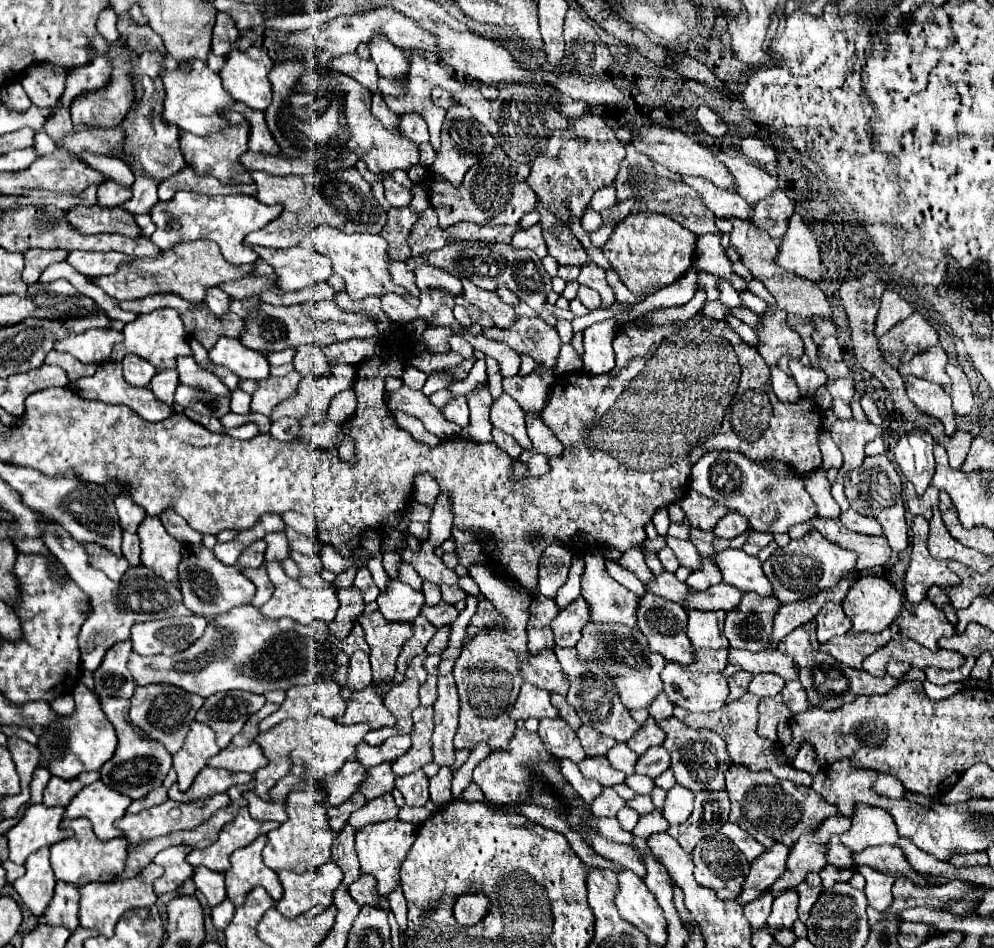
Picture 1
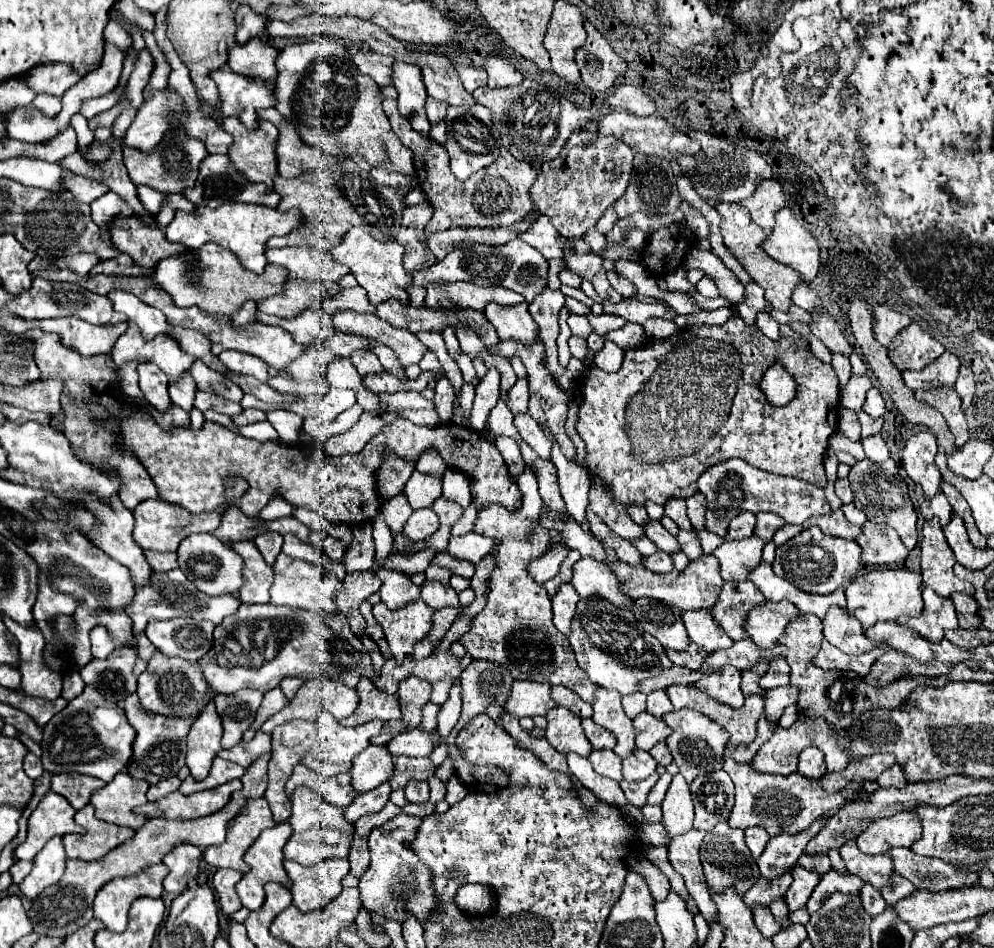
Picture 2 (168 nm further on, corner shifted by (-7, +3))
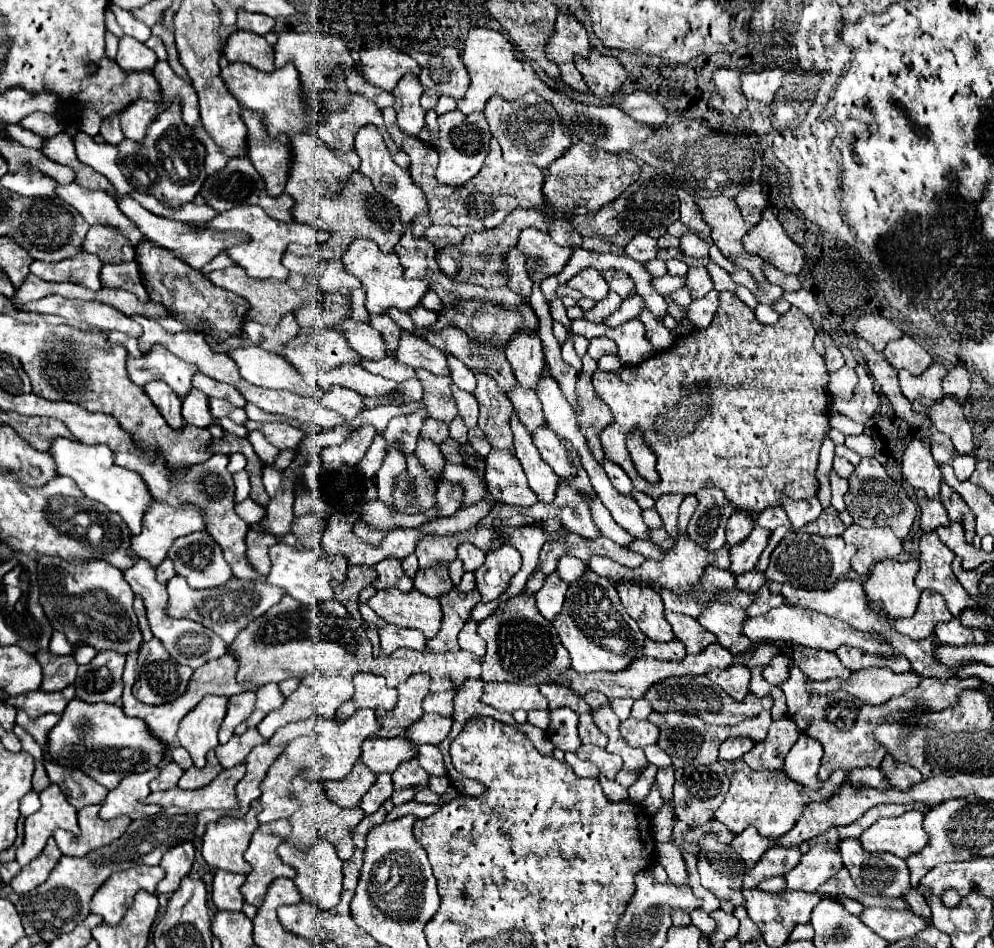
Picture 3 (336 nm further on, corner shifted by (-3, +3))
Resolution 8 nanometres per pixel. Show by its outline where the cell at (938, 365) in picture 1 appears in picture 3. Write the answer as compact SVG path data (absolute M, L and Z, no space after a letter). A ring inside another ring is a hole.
M933 363L923 375L913 377L909 371L899 371L899 383L903 395L913 403L919 401L921 405L929 407L943 399L941 381L947 375L947 369L939 363Z

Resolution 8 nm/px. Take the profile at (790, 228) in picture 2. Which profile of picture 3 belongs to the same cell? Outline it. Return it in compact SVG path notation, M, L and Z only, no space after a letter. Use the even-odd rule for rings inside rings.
M771 209L763 211L761 221L743 235L741 243L747 253L759 255L765 263L771 263L783 273L797 275L805 263L801 247L789 239Z

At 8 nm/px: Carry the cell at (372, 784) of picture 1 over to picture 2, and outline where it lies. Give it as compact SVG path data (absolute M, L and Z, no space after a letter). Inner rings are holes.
M401 755L401 757L395 757L395 771L389 777L389 785L391 789L399 789L399 787L405 787L409 779L427 781L433 775L435 775L435 765L429 757L411 759L411 757Z

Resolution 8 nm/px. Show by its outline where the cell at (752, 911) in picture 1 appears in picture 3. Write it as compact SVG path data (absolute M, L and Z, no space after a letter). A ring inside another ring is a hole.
M769 847L765 855L759 859L759 863L745 875L743 887L757 887L763 879L785 875L801 861L799 847Z

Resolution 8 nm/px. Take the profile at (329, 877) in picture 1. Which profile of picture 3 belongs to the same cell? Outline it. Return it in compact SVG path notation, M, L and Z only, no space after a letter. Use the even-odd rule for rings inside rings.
M283 841L279 845L279 855L281 855L281 859L285 859L285 863L289 863L297 869L295 885L301 889L303 901L315 903L323 909L331 909L339 903L339 895L343 891L343 871L341 871L343 861L337 857L335 847L321 847L321 841L317 841L311 849L301 851L301 849L293 847L291 843Z

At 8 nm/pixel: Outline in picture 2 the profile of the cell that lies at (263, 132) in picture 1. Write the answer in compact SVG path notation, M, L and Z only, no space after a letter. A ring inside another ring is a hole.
M273 107L257 111L259 119L271 121L279 129L279 137L275 143L275 155L277 155L277 171L283 177L293 177L301 175L305 171L317 171L317 169L327 169L337 163L337 157L327 155L325 151L313 149L307 143L301 141L299 133L291 123L287 123L281 113Z

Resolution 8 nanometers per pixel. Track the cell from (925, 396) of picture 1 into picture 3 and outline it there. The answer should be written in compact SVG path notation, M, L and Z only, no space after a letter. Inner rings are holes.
M945 397L931 407L923 407L921 403L913 403L913 409L917 413L925 413L937 431L949 435L959 455L967 455L973 451L971 427L963 415L961 405L955 399Z

